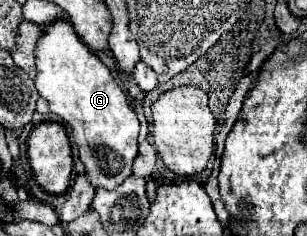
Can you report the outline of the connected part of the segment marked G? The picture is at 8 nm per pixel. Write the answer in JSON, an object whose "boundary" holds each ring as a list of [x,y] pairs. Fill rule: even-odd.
{"boundary":[[[68,21],[44,27],[44,37],[40,37],[36,47],[36,67],[36,89],[48,101],[50,111],[70,125],[80,161],[86,167],[86,179],[94,187],[114,191],[132,175],[132,163],[138,155],[140,125],[128,95],[112,71],[78,39]]]}

